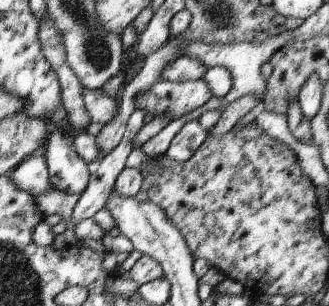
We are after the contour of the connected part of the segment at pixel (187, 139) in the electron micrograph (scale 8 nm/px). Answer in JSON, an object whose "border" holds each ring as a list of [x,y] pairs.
{"border":[[[192,119],[180,127],[180,131],[174,135],[174,139],[170,141],[170,147],[164,155],[170,157],[172,161],[184,163],[194,155],[194,151],[204,143],[206,137],[208,137],[208,131],[200,127],[198,119]]]}

